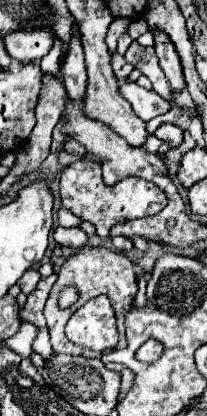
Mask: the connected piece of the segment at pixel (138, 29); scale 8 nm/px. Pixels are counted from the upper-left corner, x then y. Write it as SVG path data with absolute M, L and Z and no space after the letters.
M143 17L133 19L133 21L129 23L129 27L127 27L127 33L131 35L131 39L137 39L139 35L143 35L143 33L147 33L147 31L149 31L149 25L147 25L147 21L145 21Z

